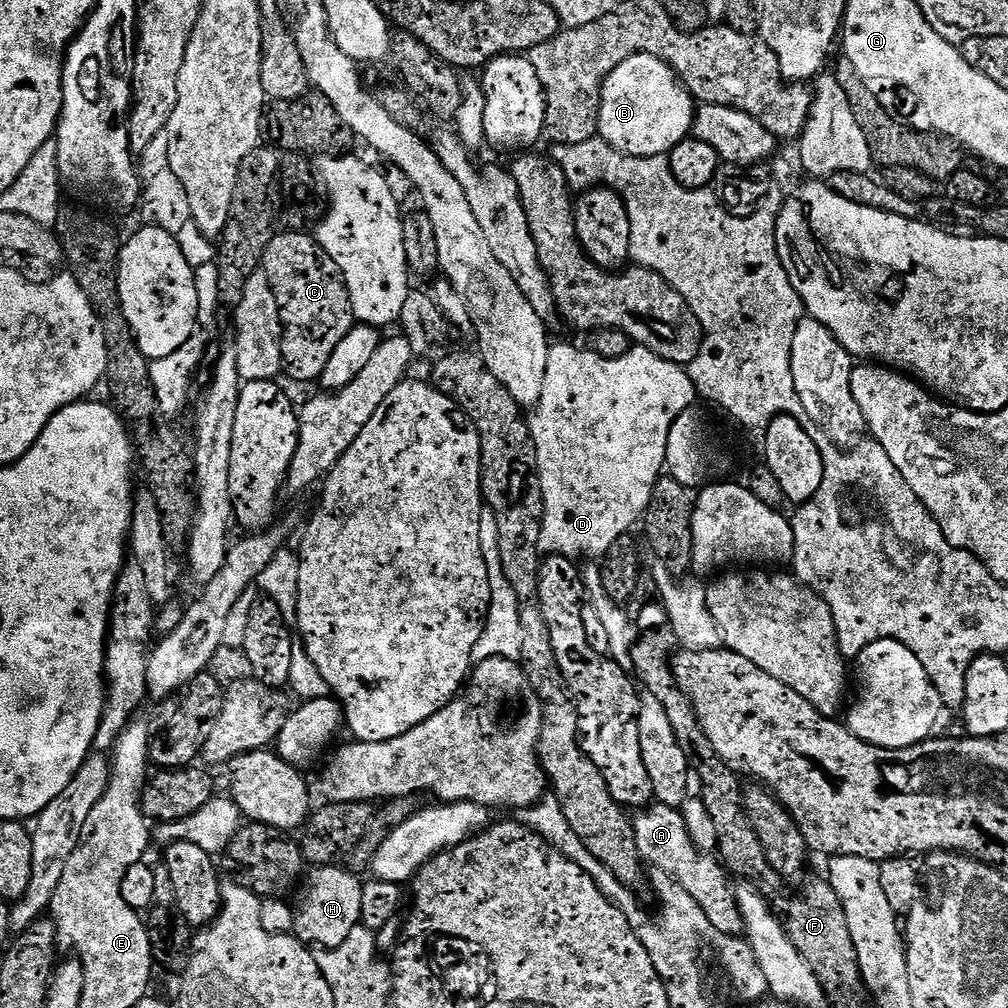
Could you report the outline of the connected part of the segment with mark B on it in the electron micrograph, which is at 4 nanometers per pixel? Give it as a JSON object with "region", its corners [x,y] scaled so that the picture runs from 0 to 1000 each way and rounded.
{"region":[[[629,54],[629,58],[621,58],[613,69],[606,71],[597,85],[593,134],[617,153],[660,154],[669,145],[684,138],[687,123],[690,120],[691,106],[691,100],[664,61],[645,54]]]}

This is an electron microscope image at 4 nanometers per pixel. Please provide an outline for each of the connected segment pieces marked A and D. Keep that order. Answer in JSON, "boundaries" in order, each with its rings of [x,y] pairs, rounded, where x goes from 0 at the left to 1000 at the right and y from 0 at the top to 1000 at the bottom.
{"boundaries":[[[[651,796],[632,806],[635,807],[630,807],[627,821],[631,824],[635,852],[640,858],[647,860],[648,857],[648,862],[660,865],[662,869],[672,873],[677,883],[681,883],[681,887],[685,887],[685,891],[692,895],[703,918],[707,922],[711,921],[715,930],[733,930],[740,920],[730,894],[730,881],[722,881],[724,865],[709,848],[694,845],[687,834],[685,823],[681,823],[678,805]]],[[[549,340],[544,346],[544,358],[542,359],[542,379],[538,383],[536,397],[532,400],[530,412],[527,414],[526,424],[528,438],[532,440],[534,450],[534,470],[536,481],[540,491],[540,521],[536,531],[536,547],[540,550],[555,550],[575,554],[578,548],[584,548],[587,552],[598,553],[603,549],[609,538],[618,531],[626,529],[630,520],[643,507],[643,499],[647,493],[647,487],[652,476],[660,467],[661,438],[665,435],[665,423],[673,415],[673,411],[684,408],[687,400],[691,400],[690,385],[687,376],[676,362],[659,357],[653,351],[646,349],[644,345],[628,343],[617,355],[601,355],[590,347],[578,349],[567,341]]]]}

